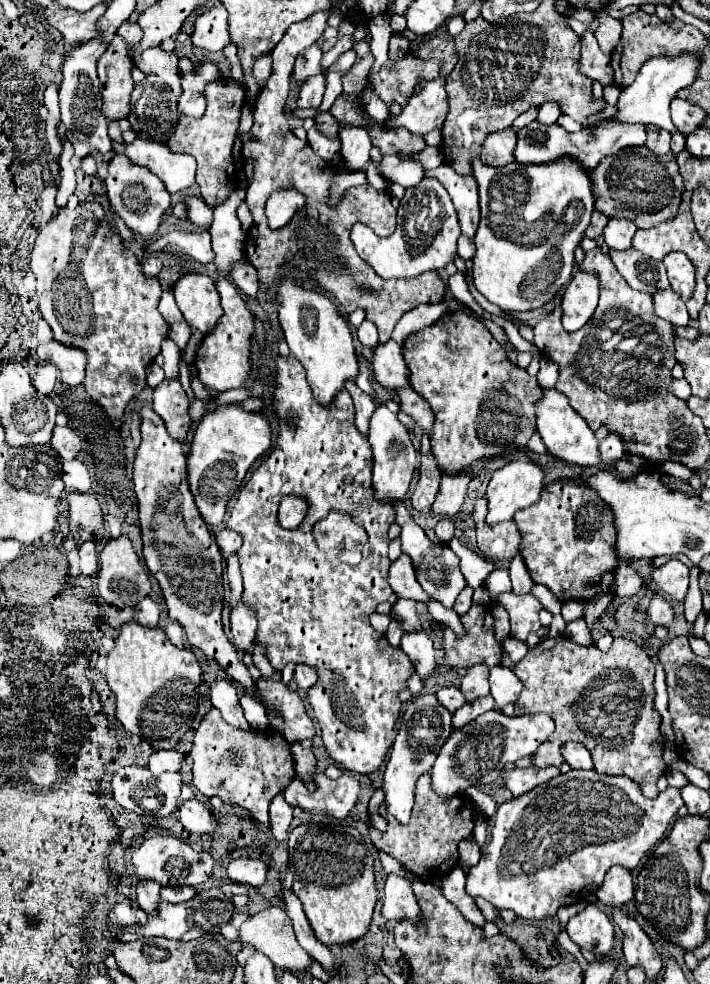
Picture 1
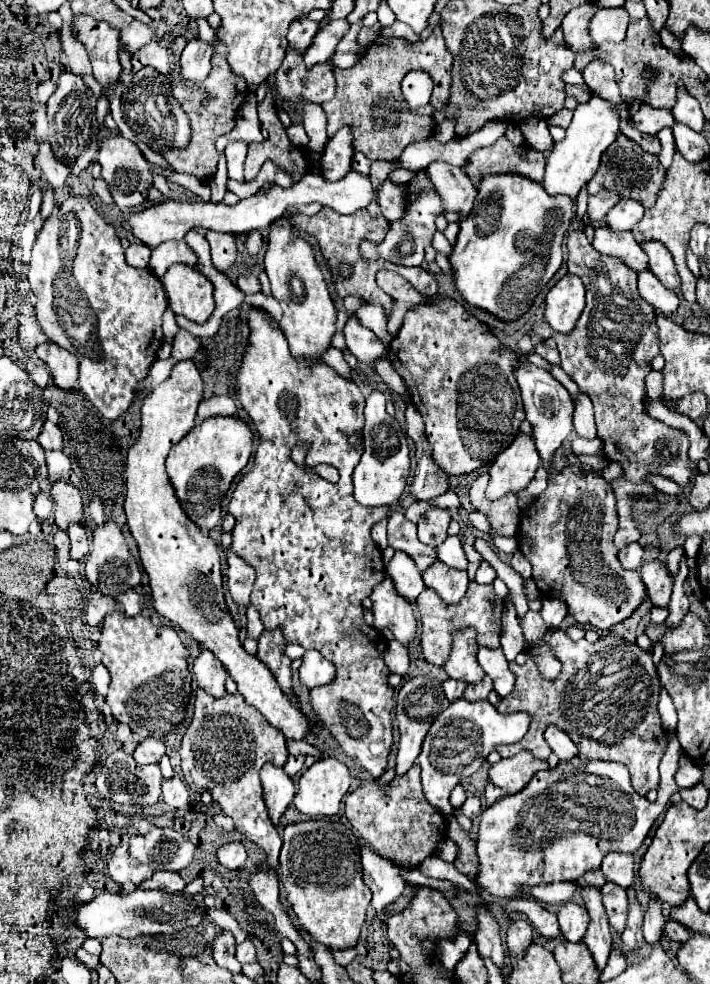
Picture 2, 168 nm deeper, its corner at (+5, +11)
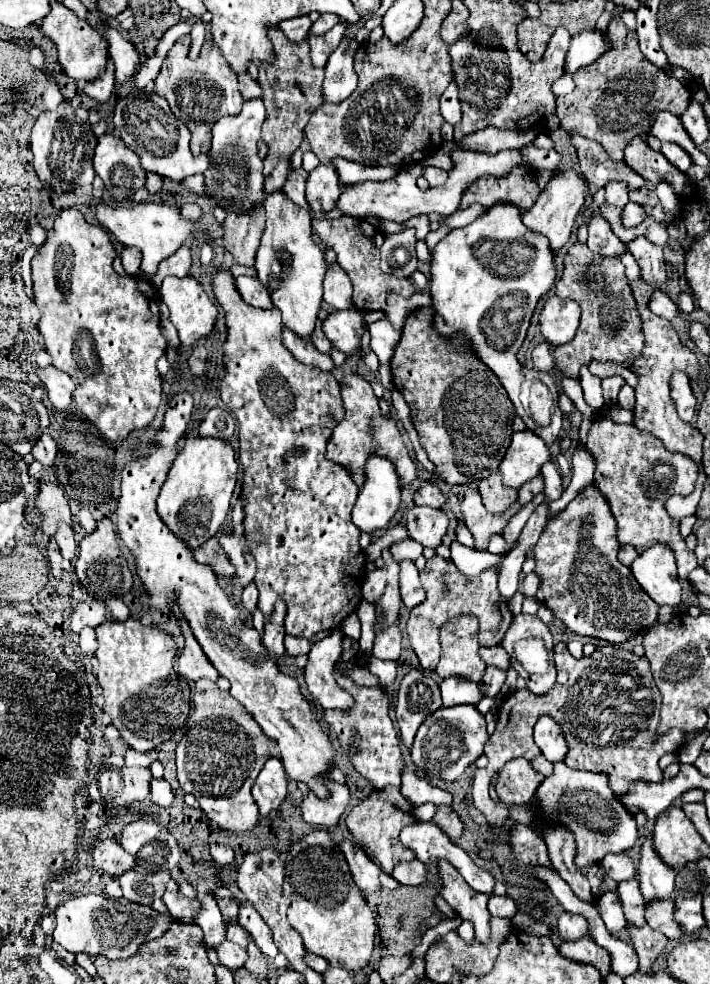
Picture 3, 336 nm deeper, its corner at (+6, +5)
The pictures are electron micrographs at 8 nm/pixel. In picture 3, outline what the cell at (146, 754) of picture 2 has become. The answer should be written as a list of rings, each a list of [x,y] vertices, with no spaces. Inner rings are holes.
[[[127,749],[125,753],[125,767],[149,767],[153,761],[157,761],[157,753],[139,753],[135,749]]]

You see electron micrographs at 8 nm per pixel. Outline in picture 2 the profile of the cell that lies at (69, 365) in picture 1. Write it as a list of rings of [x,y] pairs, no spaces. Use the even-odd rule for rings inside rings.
[[[48,341],[36,347],[38,357],[48,365],[52,371],[54,383],[60,389],[74,389],[78,381],[78,357],[74,353],[68,353],[66,349],[58,347],[56,343]]]

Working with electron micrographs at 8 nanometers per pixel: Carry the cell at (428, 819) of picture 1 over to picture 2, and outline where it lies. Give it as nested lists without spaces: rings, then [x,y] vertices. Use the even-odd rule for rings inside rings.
[[[418,763],[412,765],[412,769],[406,775],[394,777],[384,787],[372,781],[348,793],[344,813],[350,825],[370,845],[370,849],[390,859],[398,867],[418,867],[426,857],[434,855],[436,845],[442,839],[446,839],[446,817],[422,795]]]

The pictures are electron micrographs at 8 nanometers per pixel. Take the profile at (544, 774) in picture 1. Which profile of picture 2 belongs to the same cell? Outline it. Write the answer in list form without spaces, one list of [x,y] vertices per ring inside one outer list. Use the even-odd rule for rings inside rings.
[[[518,753],[514,757],[502,759],[490,767],[490,781],[502,789],[504,795],[514,795],[526,787],[534,773],[548,769],[548,763],[536,759],[530,753]]]

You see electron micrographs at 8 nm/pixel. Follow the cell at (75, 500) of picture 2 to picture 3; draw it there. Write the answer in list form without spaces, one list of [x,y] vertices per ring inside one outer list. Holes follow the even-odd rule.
[[[53,483],[41,485],[39,487],[39,493],[37,493],[37,499],[35,499],[35,507],[37,507],[37,511],[43,517],[41,531],[45,535],[53,537],[55,531],[57,531],[57,525],[61,521],[65,521],[65,523],[71,525],[69,503],[65,499],[65,493],[57,485],[53,485]]]

